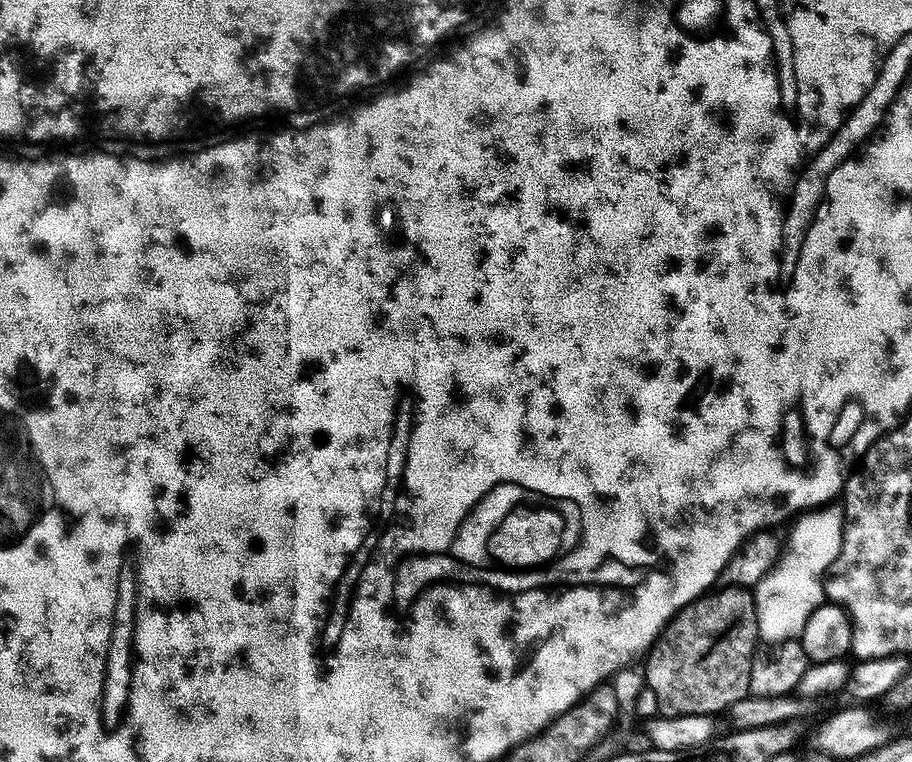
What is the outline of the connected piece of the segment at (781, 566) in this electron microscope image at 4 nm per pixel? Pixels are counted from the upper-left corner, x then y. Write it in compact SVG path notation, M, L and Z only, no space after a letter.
M833 502L805 511L791 521L790 527L788 544L786 540L776 564L754 585L760 639L768 644L797 639L806 626L806 618L814 614L819 604L825 603L826 573L840 557L844 533L843 507Z

